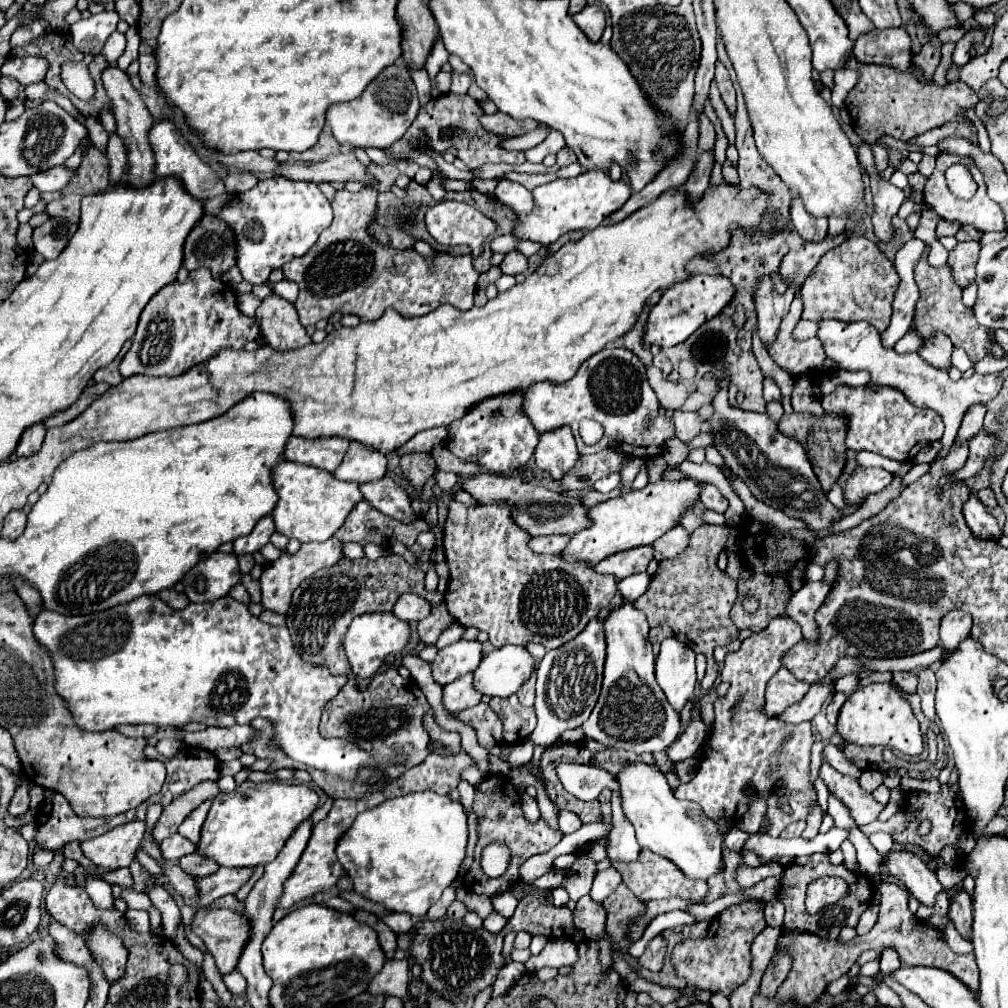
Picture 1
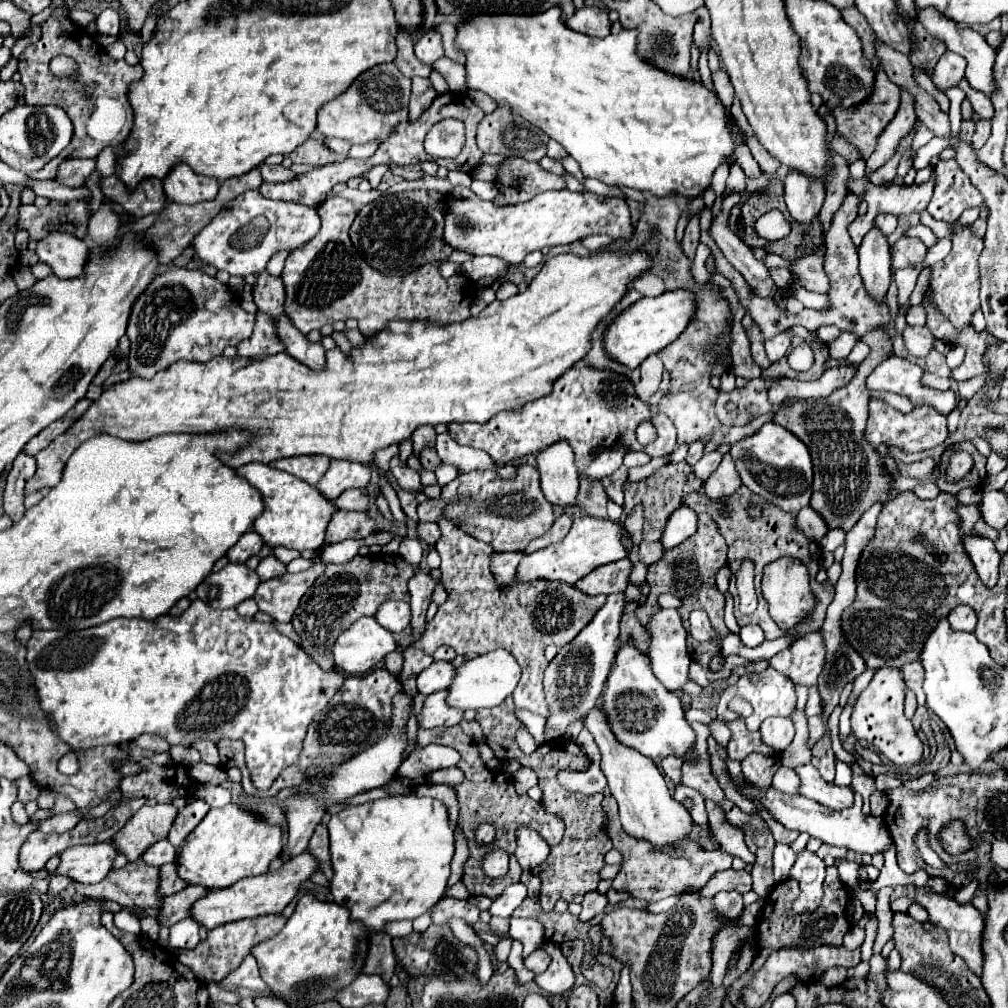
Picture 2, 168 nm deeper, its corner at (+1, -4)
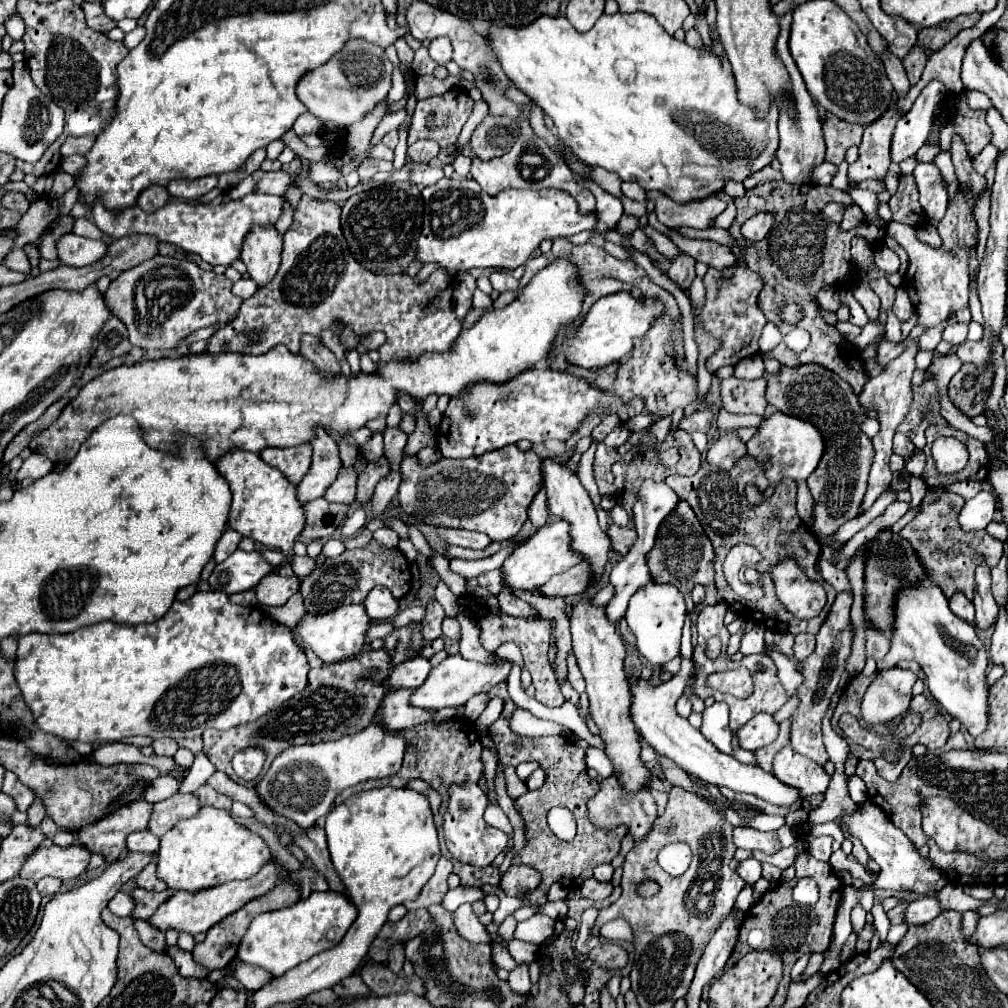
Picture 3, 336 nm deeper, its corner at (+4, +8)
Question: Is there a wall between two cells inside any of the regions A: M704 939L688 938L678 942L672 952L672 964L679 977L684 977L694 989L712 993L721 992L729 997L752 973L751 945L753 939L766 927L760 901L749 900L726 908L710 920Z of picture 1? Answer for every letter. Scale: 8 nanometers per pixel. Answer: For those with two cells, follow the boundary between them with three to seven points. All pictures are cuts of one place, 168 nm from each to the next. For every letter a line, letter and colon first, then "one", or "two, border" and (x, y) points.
A: one

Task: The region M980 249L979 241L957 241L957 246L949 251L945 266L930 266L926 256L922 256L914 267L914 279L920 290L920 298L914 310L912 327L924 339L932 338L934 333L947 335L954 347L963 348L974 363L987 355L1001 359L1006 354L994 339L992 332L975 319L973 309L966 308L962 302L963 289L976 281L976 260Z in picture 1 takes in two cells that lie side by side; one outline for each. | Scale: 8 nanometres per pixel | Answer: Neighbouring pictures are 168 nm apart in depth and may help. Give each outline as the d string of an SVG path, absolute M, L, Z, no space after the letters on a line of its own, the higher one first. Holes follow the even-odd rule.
M979 241L958 242L949 251L946 267L950 269L955 284L962 290L976 281L976 260L981 244Z
M926 256L915 264L914 279L920 290L920 298L916 304L912 327L922 338L932 338L934 333L943 333L950 338L954 347L963 348L971 362L979 362L984 356L1003 358L1006 354L992 332L981 326L975 319L973 309L966 308L962 302L962 289L953 281L950 269L944 266L933 267L926 261Z

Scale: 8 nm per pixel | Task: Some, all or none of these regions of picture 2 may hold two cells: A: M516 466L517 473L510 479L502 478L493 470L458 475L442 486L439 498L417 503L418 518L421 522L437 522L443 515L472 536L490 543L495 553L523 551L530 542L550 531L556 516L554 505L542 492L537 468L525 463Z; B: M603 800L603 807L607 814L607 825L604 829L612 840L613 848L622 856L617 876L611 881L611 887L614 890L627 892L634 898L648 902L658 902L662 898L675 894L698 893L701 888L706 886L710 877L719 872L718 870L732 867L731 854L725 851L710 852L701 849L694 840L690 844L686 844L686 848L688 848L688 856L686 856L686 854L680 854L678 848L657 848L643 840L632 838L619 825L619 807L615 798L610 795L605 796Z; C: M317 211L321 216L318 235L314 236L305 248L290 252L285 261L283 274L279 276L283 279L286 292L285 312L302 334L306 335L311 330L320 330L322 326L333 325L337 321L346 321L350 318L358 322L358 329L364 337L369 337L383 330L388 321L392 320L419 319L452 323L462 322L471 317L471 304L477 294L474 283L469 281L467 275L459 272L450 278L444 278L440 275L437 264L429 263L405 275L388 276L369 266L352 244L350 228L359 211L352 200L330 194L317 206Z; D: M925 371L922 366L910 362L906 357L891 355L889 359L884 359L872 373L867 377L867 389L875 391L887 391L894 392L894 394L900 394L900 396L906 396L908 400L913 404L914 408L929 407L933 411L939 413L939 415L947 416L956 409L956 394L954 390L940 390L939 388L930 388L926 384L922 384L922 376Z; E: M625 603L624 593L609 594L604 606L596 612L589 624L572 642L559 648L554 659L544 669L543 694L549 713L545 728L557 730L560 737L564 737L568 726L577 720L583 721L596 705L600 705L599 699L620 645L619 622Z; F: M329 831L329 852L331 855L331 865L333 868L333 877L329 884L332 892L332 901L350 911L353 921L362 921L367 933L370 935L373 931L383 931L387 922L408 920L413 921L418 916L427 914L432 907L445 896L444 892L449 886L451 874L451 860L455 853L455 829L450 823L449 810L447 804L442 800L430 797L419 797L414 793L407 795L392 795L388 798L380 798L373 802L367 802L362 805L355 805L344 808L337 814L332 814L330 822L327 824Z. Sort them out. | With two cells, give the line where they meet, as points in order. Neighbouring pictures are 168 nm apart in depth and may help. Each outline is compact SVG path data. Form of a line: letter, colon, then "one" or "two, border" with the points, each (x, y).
A: one
B: one
C: one
D: one
E: one
F: one

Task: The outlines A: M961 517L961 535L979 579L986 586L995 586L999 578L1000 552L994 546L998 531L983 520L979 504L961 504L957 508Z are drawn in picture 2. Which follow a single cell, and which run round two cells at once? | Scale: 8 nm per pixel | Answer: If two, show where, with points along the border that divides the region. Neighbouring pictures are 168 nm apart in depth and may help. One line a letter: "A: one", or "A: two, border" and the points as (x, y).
A: two, border (964, 536), (968, 532), (976, 532), (980, 535), (986, 535), (993, 541)

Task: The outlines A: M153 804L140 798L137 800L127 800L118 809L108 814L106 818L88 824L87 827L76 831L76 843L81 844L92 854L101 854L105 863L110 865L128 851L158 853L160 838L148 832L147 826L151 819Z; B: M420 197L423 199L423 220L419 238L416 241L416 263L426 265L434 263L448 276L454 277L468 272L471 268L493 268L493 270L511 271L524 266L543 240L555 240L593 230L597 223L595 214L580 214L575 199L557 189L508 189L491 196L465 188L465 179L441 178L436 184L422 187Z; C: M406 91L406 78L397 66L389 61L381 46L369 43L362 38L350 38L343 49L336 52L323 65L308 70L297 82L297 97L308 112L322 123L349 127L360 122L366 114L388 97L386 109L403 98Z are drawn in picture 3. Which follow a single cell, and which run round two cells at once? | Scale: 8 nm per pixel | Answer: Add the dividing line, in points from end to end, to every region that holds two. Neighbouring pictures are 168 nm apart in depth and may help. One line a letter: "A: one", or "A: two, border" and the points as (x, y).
A: two, border (146, 829), (134, 831), (125, 839), (125, 846), (128, 850)
B: one
C: two, border (394, 66), (390, 74), (388, 96)

